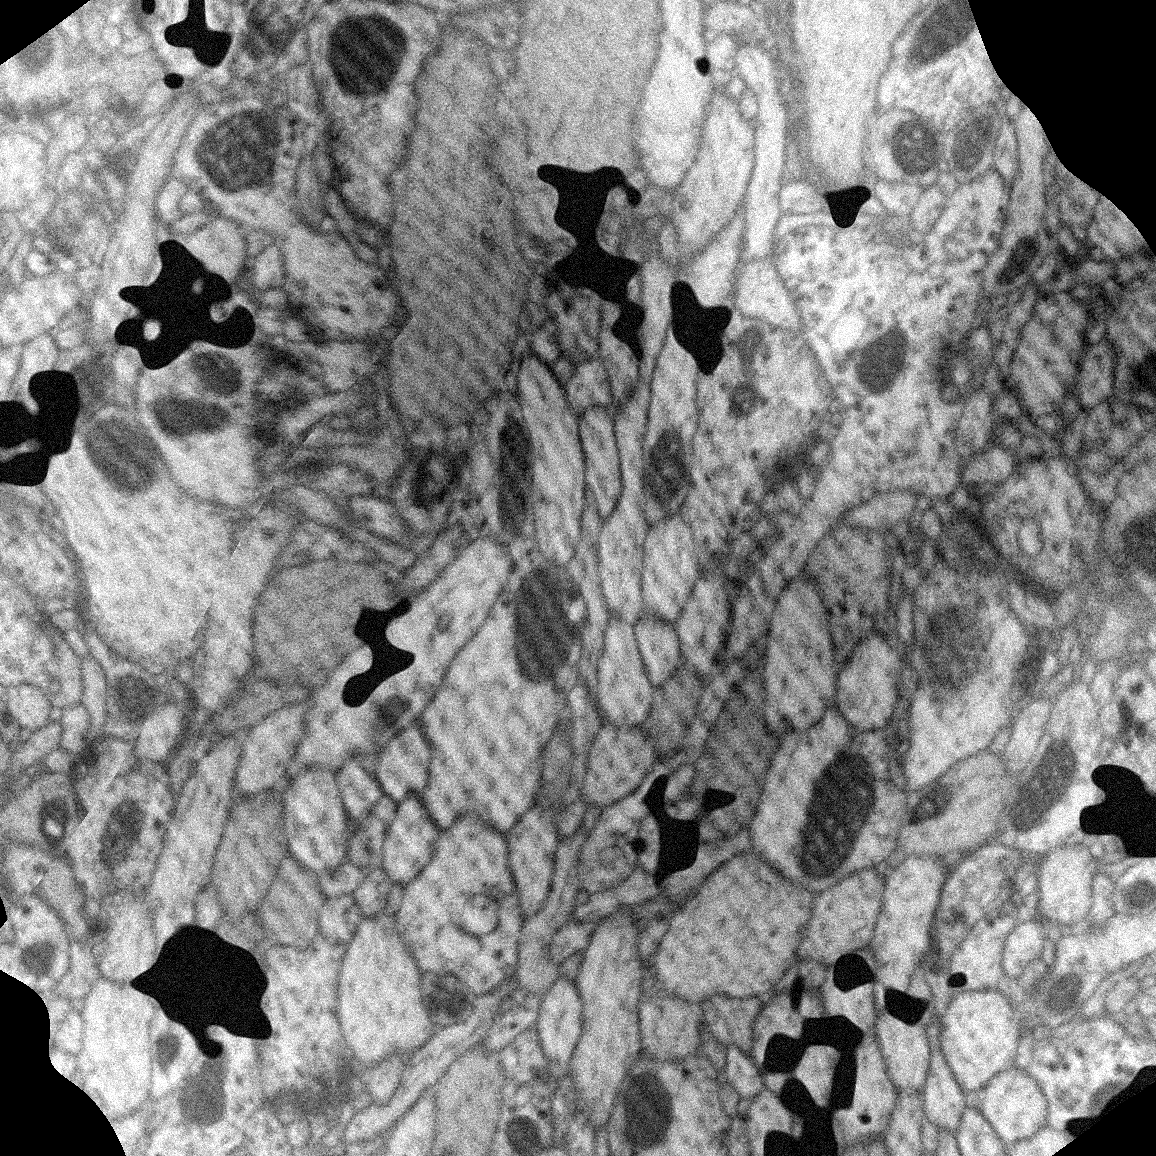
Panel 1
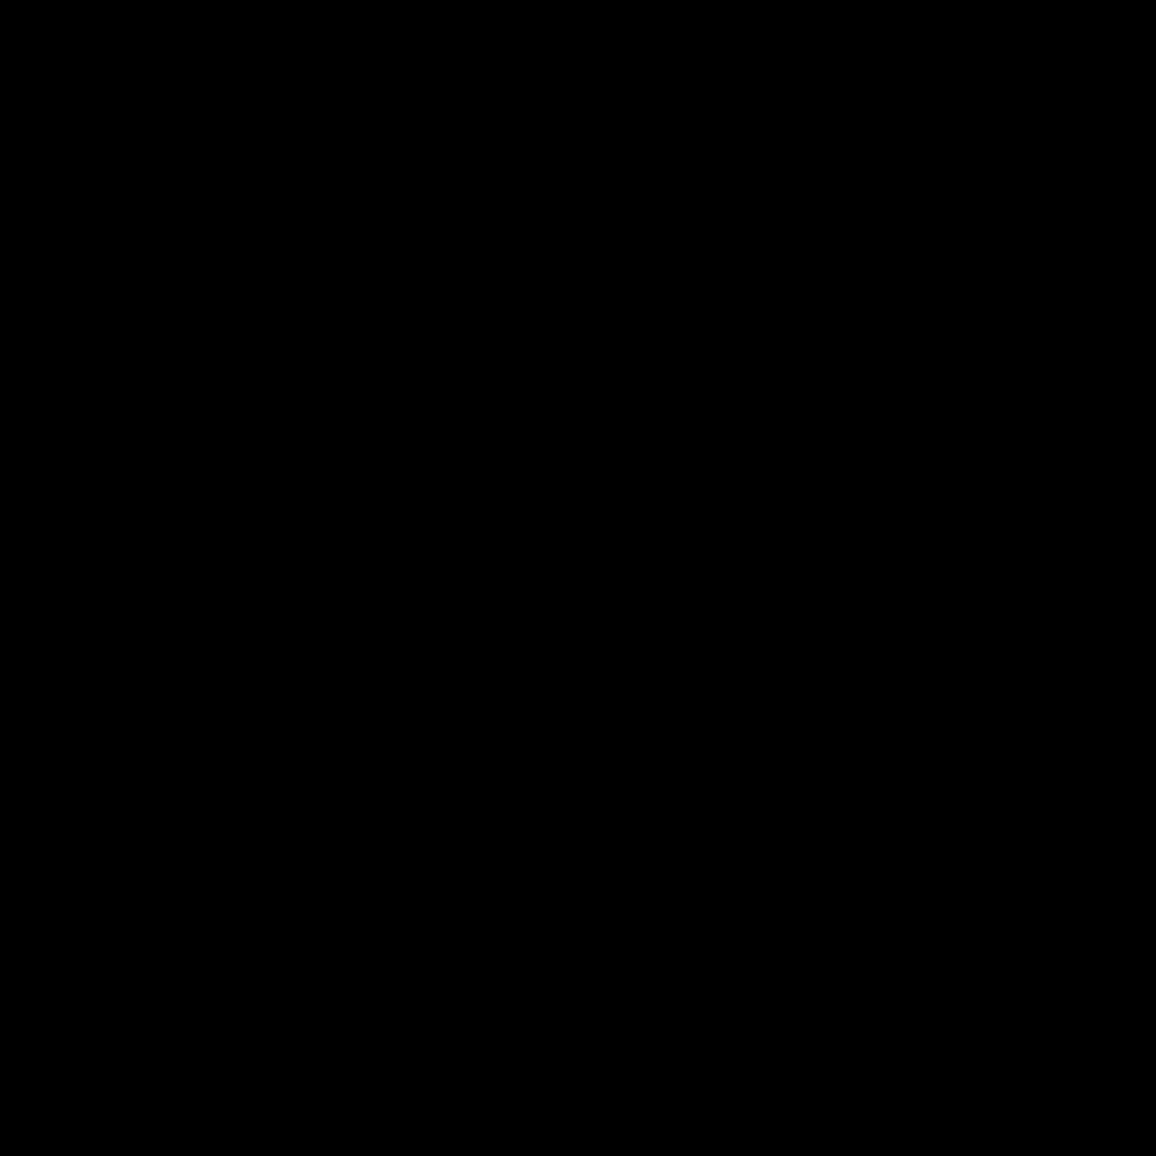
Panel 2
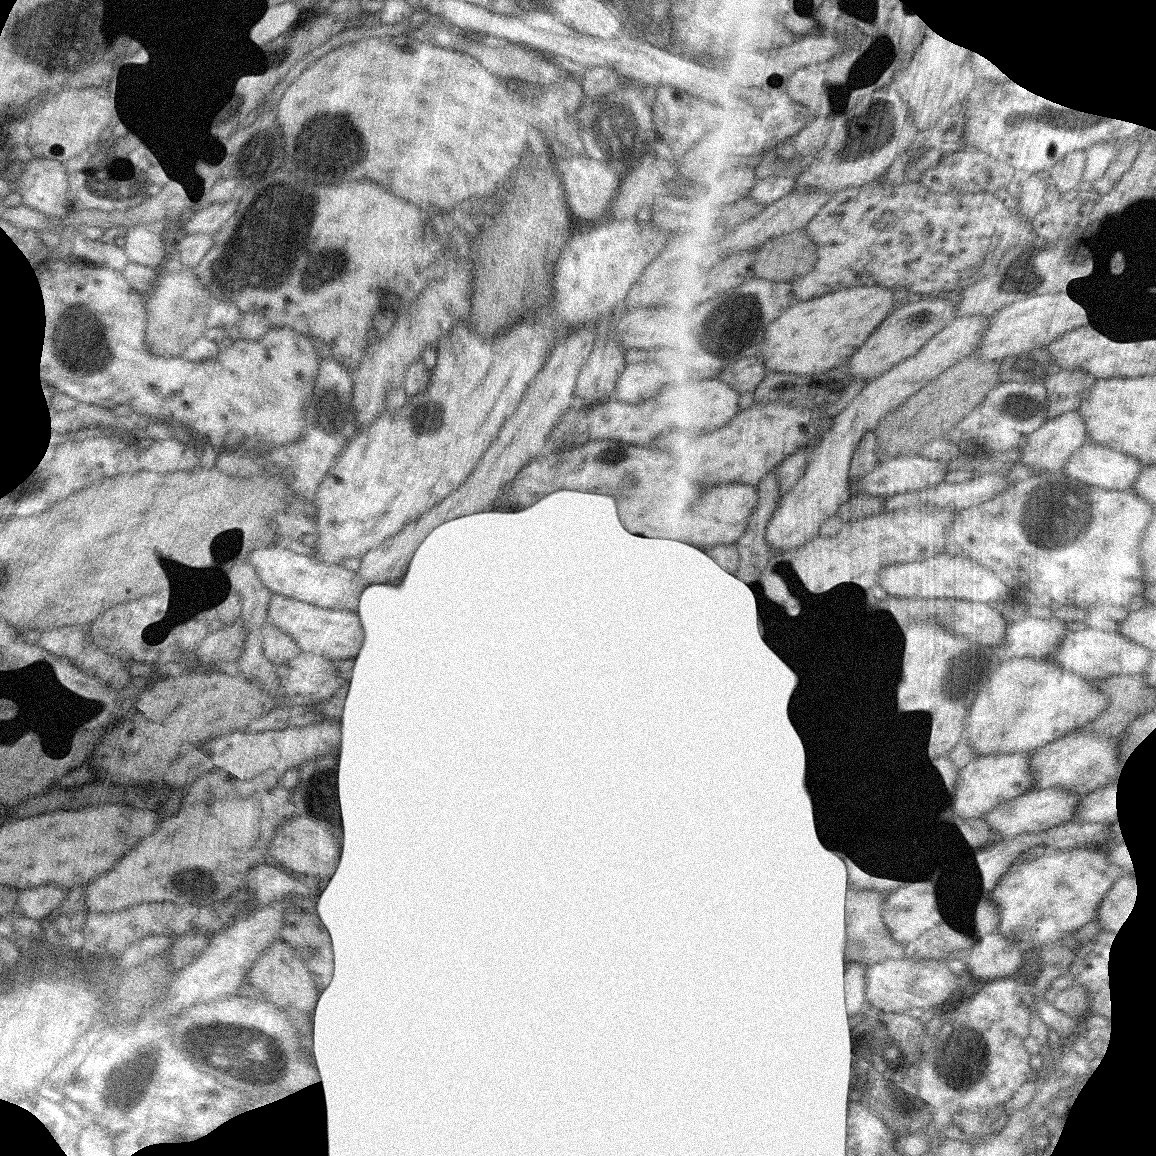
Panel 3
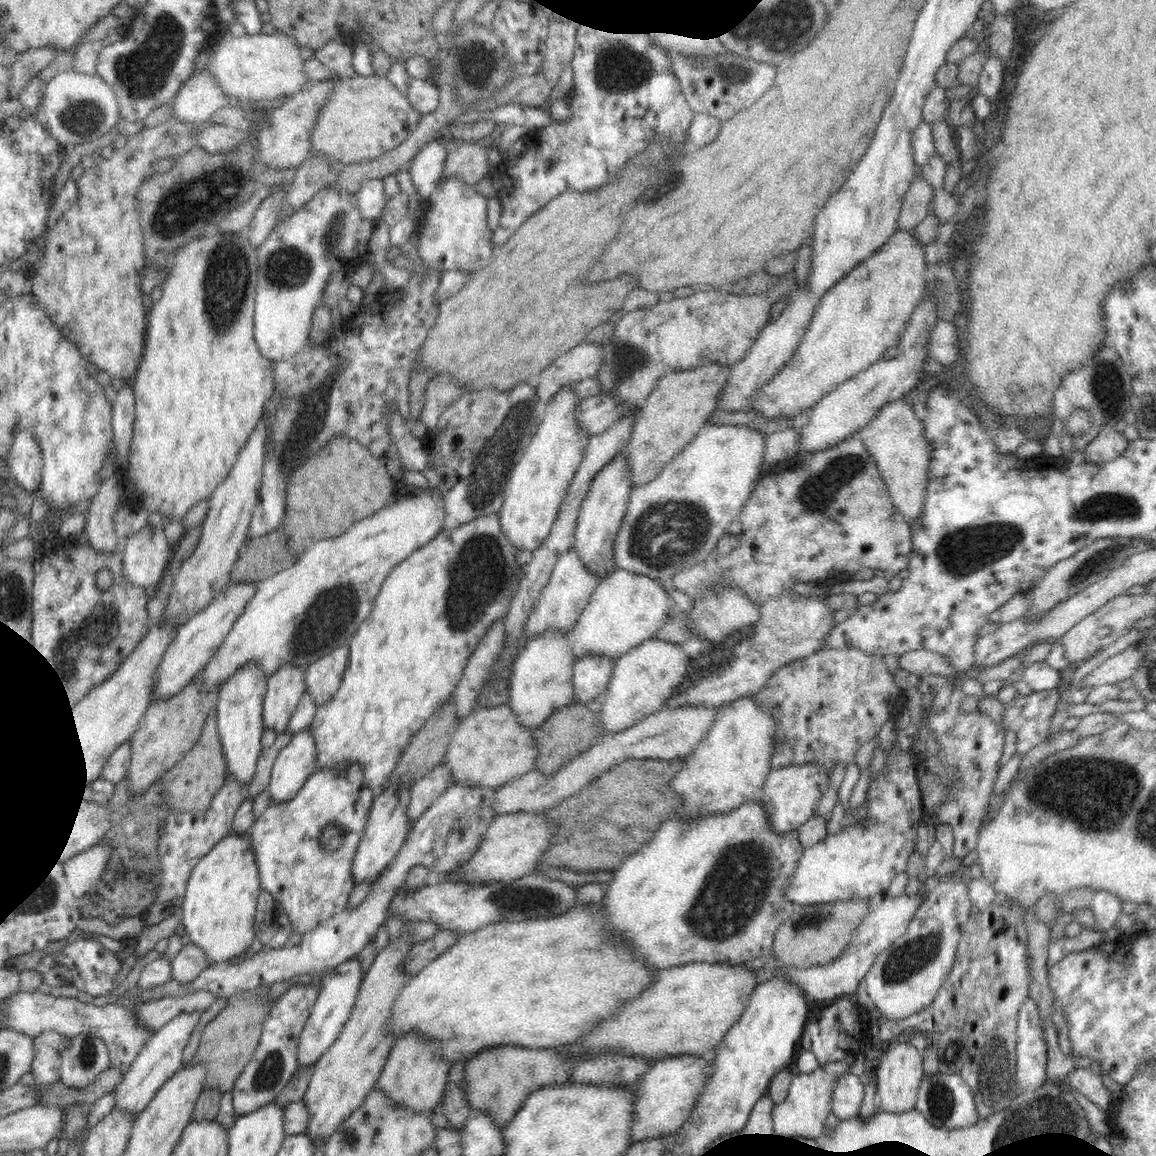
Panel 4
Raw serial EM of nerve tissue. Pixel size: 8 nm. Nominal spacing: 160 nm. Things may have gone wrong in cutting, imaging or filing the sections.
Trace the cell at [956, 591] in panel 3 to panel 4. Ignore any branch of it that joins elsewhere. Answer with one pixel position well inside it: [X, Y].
[414, 1072]

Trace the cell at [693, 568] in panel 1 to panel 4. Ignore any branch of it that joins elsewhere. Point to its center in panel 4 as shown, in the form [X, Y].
[630, 605]

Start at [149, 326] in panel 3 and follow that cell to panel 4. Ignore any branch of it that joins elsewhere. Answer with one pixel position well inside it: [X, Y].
[369, 113]

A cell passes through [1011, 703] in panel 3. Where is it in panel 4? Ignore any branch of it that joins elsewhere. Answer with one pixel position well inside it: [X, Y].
[567, 1135]

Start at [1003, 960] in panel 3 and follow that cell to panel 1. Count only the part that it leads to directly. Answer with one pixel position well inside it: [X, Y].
[1025, 944]

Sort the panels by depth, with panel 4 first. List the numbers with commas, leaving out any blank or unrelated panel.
4, 1, 3

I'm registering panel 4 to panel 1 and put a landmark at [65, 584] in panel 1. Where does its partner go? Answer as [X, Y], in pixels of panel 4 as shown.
[125, 356]

